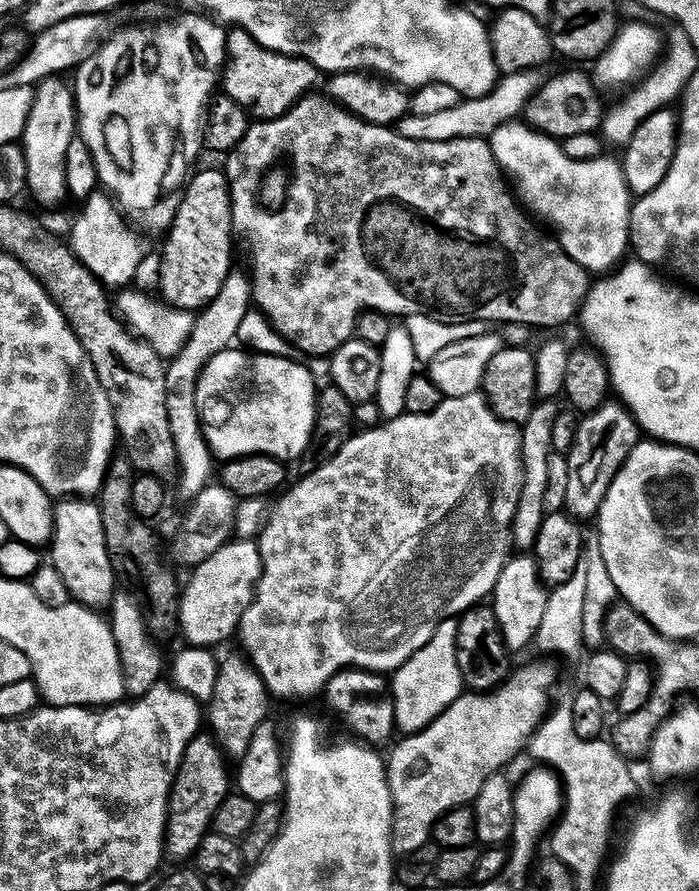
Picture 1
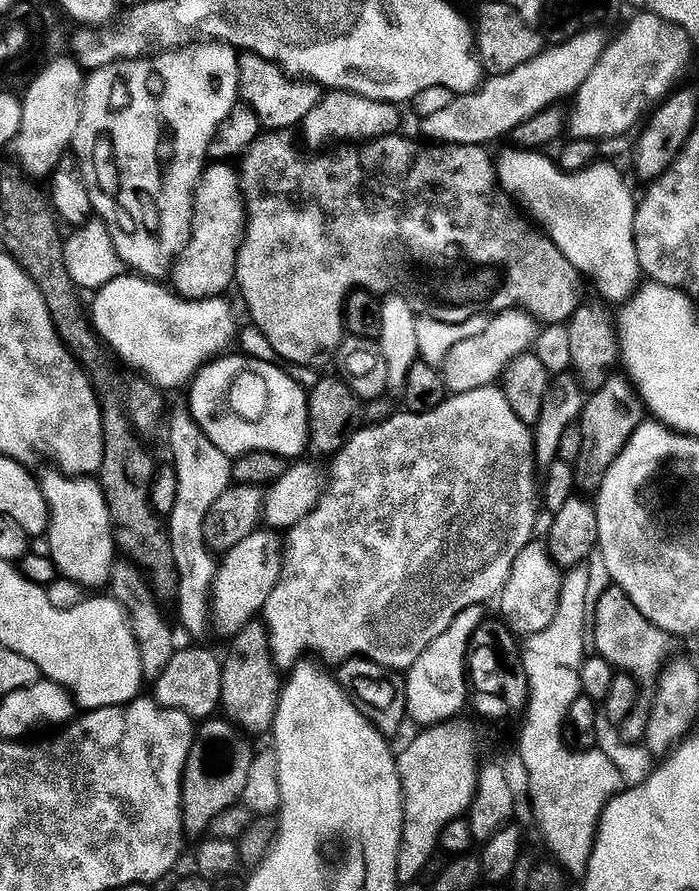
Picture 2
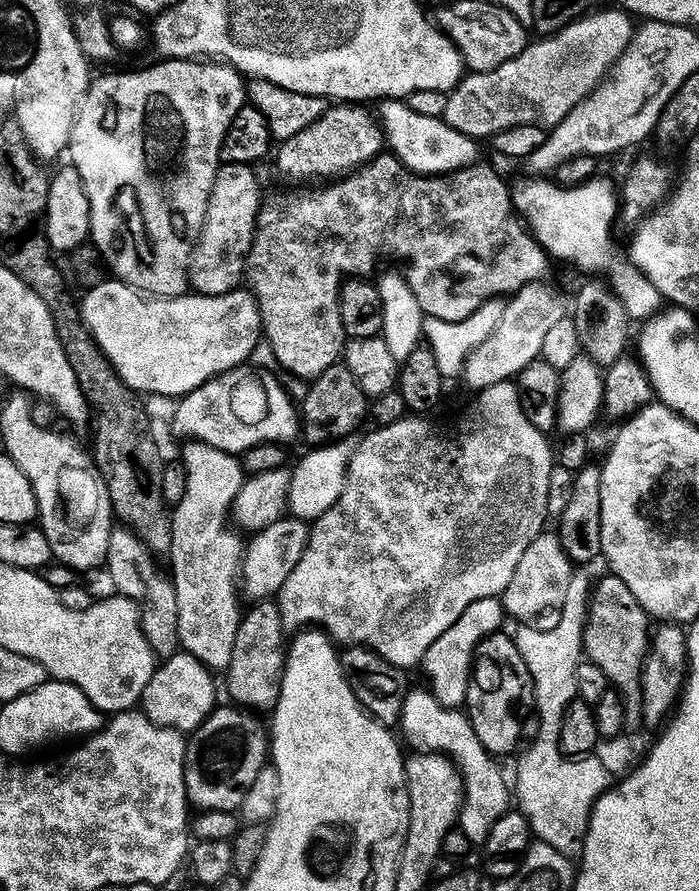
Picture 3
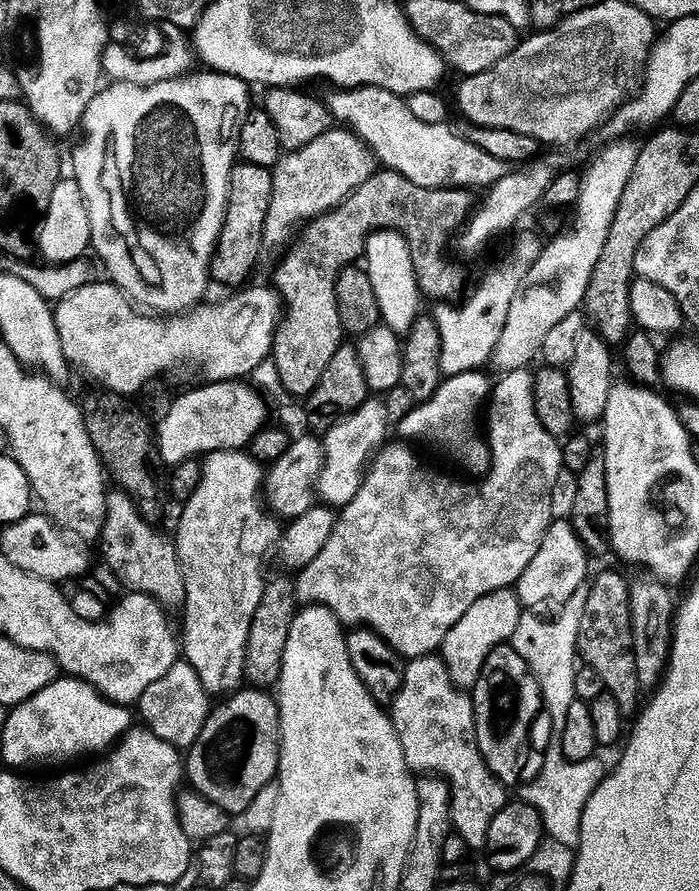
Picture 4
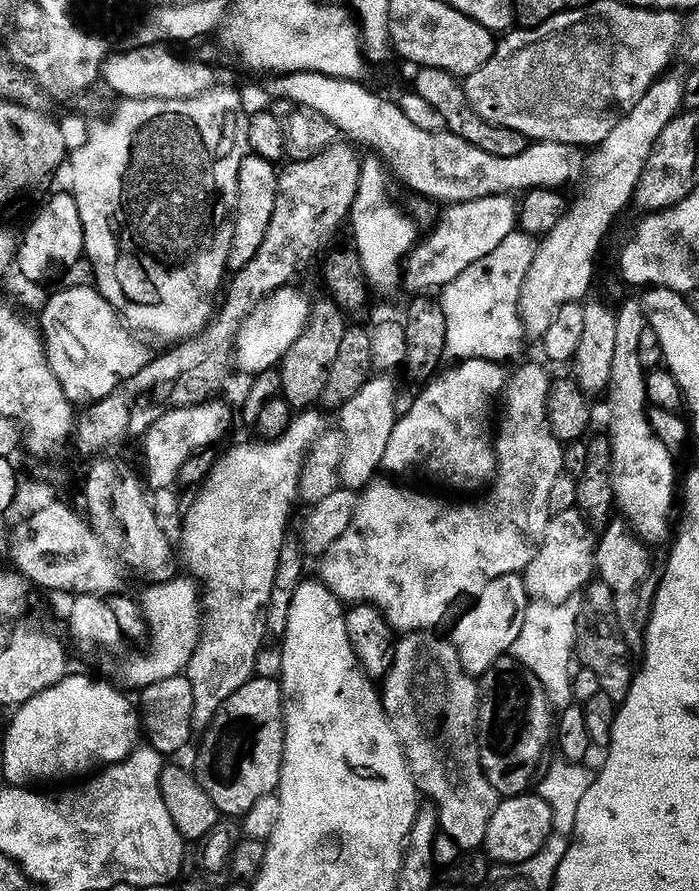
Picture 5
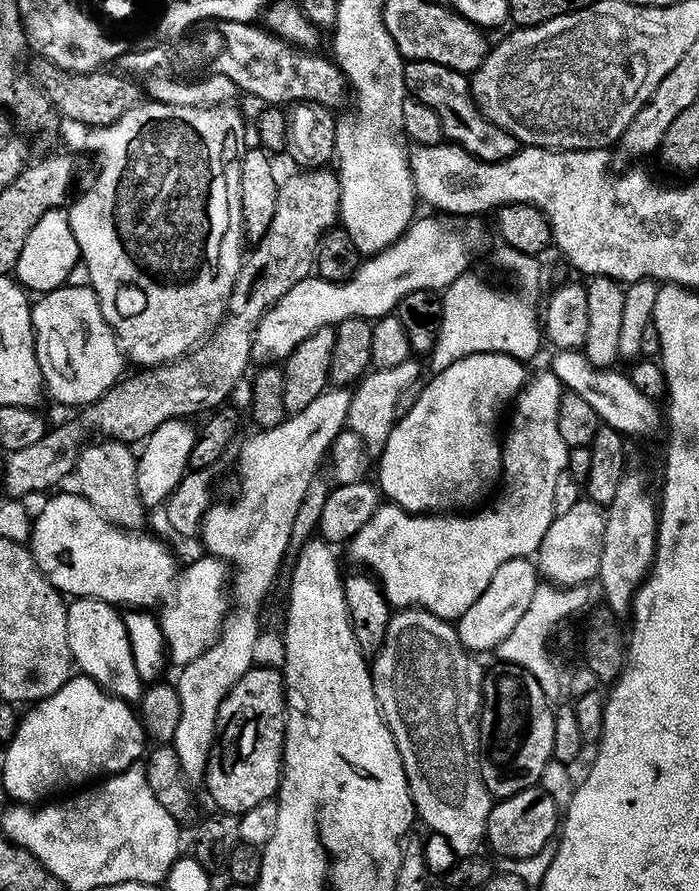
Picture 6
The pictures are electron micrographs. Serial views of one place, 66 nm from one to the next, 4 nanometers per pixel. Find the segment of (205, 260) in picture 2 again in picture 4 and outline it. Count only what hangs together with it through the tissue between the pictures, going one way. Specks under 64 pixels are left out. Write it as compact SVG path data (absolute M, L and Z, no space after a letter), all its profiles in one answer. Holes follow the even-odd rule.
M237 162L232 165L228 179L228 205L224 211L222 230L216 239L216 249L212 255L210 276L220 284L240 286L252 272L260 252L264 248L264 223L266 210L270 206L272 193L272 169Z

